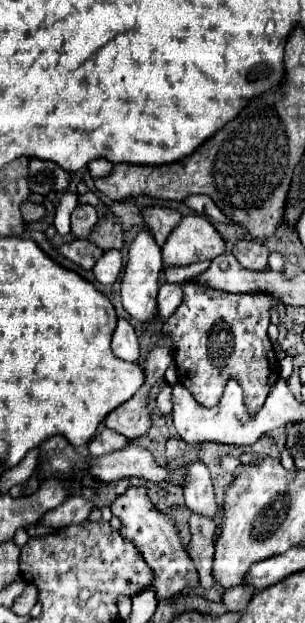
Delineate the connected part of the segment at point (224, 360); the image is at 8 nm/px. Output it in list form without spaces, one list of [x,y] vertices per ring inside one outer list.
[[[196,283],[184,285],[184,301],[164,323],[162,331],[174,343],[180,385],[184,385],[200,405],[214,407],[222,397],[224,381],[236,377],[244,389],[246,407],[250,411],[262,409],[272,385],[276,385],[280,377],[280,363],[266,333],[270,307],[274,303],[276,299],[264,293],[226,293],[204,289]]]

